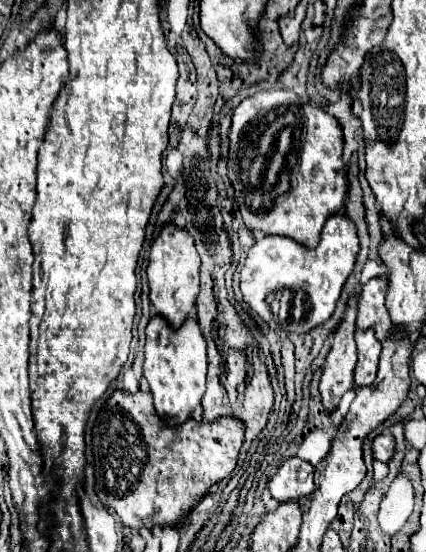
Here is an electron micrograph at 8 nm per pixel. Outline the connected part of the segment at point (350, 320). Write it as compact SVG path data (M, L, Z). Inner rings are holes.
M350 297L346 303L346 311L338 325L338 331L332 339L332 349L326 357L322 379L320 379L320 395L322 403L328 411L336 409L340 397L354 387L354 365L356 365L356 309L358 297Z

